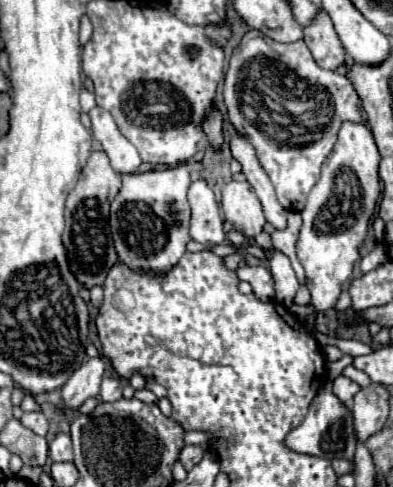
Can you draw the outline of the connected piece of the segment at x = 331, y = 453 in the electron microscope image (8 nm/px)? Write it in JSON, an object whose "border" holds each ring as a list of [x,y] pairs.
{"border":[[[325,385],[315,399],[311,401],[309,413],[303,419],[303,423],[299,427],[295,427],[293,431],[287,433],[285,437],[285,445],[295,451],[295,453],[305,453],[305,455],[317,455],[317,457],[325,457],[325,459],[353,459],[355,453],[355,431],[353,431],[353,415],[351,411],[333,395],[331,385]]]}

